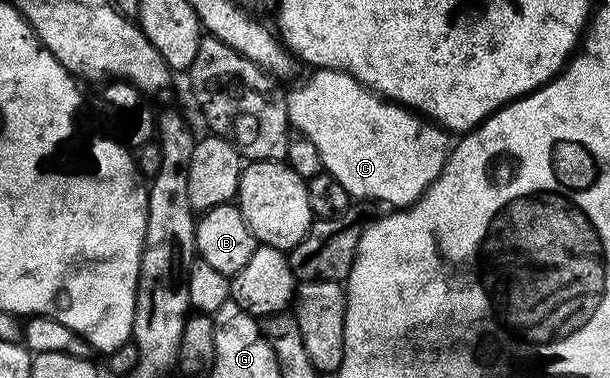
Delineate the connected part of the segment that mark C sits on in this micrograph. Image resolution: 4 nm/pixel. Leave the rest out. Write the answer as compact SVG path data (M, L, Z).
M322 68L312 73L303 86L286 93L286 121L290 121L304 139L315 144L322 167L337 178L354 199L375 198L395 208L414 204L443 172L451 149L450 135L439 125L422 118L420 113L372 92L347 72Z

